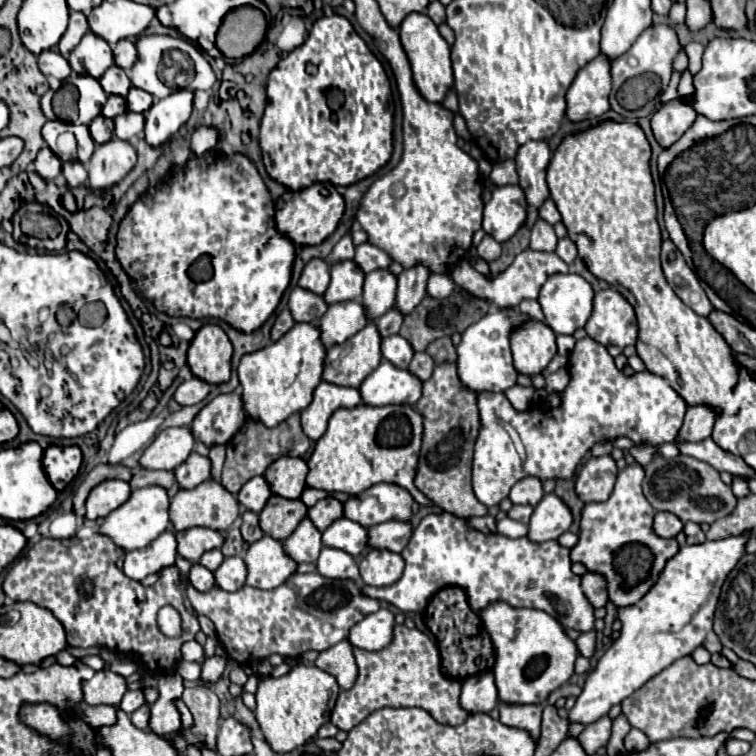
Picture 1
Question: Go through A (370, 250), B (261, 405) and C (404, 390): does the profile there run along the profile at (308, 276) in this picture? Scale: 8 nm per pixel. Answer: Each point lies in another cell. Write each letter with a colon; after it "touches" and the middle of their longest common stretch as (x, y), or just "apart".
A: apart
B: apart
C: apart

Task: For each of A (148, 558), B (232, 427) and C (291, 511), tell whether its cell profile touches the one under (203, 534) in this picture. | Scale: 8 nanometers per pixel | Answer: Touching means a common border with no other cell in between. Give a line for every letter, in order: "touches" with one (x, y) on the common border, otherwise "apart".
A: touches (177, 543)
B: apart
C: apart

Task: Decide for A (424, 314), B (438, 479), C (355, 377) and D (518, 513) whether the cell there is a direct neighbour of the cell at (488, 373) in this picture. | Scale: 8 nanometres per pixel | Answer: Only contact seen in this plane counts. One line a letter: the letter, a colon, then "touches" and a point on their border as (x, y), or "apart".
A: touches (477, 320)
B: touches (461, 380)
C: apart
D: apart

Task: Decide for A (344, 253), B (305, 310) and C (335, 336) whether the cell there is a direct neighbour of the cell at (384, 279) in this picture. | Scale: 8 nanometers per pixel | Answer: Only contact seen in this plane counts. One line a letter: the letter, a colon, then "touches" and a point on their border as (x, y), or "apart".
A: apart
B: apart
C: touches (365, 310)

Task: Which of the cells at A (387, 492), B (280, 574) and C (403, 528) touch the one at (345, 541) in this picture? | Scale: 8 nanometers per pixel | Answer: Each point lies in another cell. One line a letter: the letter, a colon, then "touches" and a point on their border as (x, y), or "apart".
A: touches (355, 521)
B: apart
C: touches (369, 537)

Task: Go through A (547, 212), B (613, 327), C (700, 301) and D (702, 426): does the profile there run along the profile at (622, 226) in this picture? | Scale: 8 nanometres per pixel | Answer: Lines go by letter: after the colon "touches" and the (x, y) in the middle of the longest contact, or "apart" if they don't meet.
A: touches (557, 207)
B: touches (633, 310)
C: touches (673, 289)
D: touches (706, 404)

